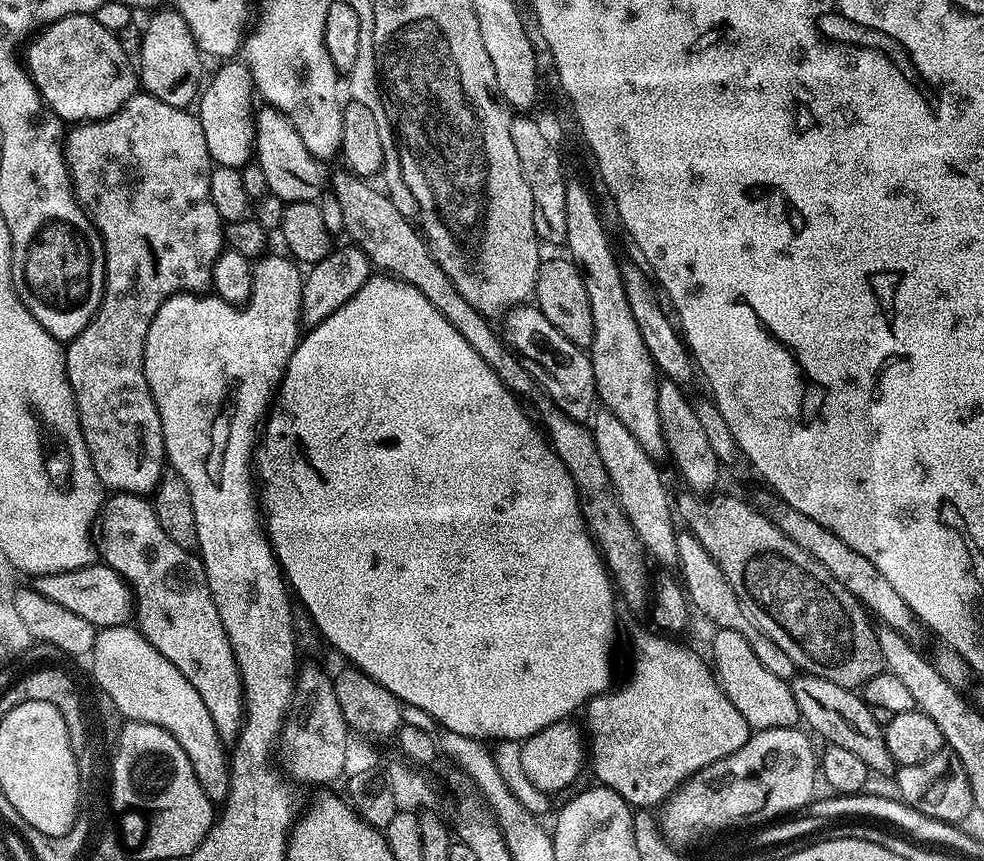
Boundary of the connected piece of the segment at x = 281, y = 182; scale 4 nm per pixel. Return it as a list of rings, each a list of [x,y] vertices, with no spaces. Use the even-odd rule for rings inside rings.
[[[264,106],[255,113],[256,147],[255,163],[262,166],[266,174],[266,186],[271,195],[282,198],[288,204],[294,202],[316,202],[326,191],[325,165],[306,150],[306,142],[298,138],[298,130],[274,107]]]

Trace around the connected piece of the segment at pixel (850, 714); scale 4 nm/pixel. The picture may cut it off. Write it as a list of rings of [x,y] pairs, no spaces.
[[[797,674],[790,681],[794,702],[798,702],[801,721],[809,724],[824,742],[834,746],[843,746],[852,751],[857,758],[866,762],[869,773],[878,776],[891,777],[894,765],[890,758],[890,750],[886,750],[886,738],[881,721],[877,713],[869,708],[863,695],[857,694],[853,689],[838,686],[838,682],[830,682],[821,676]]]

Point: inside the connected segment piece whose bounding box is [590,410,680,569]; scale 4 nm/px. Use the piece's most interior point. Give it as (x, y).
(642, 494)

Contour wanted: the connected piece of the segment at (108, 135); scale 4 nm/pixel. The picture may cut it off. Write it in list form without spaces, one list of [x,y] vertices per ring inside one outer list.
[[[140,90],[124,103],[122,110],[115,112],[109,120],[80,122],[76,128],[64,137],[64,160],[68,164],[68,173],[72,176],[72,187],[76,189],[76,199],[80,207],[92,219],[92,225],[100,232],[104,243],[104,296],[100,300],[98,310],[92,315],[92,321],[73,340],[67,341],[64,357],[66,358],[66,374],[74,394],[74,402],[78,410],[78,422],[82,426],[82,438],[86,442],[86,450],[90,454],[90,462],[94,466],[94,474],[98,474],[101,485],[113,493],[132,492],[136,496],[147,497],[155,492],[160,477],[166,472],[164,439],[162,438],[162,422],[156,413],[154,398],[148,389],[144,377],[144,339],[146,330],[158,314],[158,310],[177,294],[204,294],[212,283],[212,271],[220,253],[225,251],[224,229],[218,210],[214,210],[214,202],[210,202],[210,174],[213,170],[212,156],[206,150],[206,134],[202,134],[200,117],[188,108],[166,106],[158,98]]]

